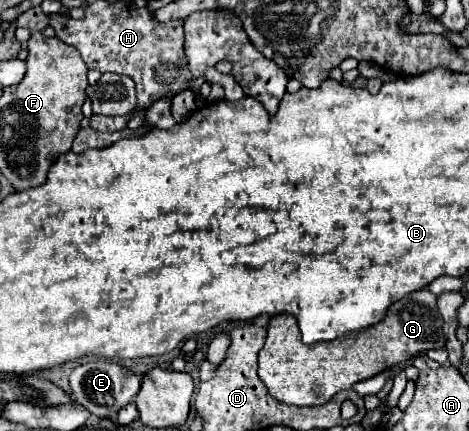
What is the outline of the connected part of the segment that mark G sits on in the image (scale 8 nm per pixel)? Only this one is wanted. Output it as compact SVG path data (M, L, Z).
M426 288L416 290L408 296L404 296L402 300L394 302L388 308L386 316L376 326L368 326L366 330L360 330L360 332L348 332L336 340L316 342L310 346L302 344L300 330L296 326L296 318L290 314L278 314L278 316L270 318L270 322L268 322L268 336L258 354L258 376L264 382L264 386L268 388L270 396L276 398L278 402L296 404L296 406L320 406L320 404L328 402L336 392L350 390L352 384L366 380L384 368L402 364L402 362L414 358L416 354L424 354L430 348L442 348L444 342L446 342L446 338L442 334L442 316L436 312L436 296Z

